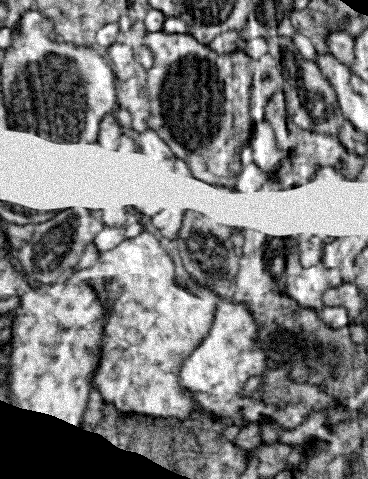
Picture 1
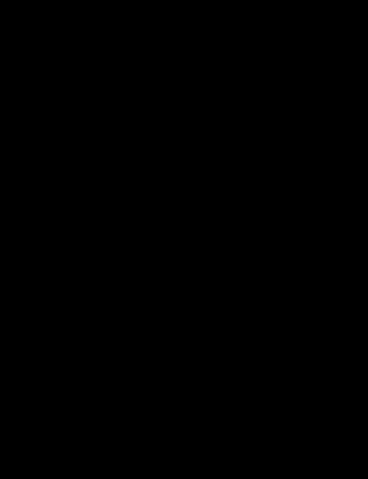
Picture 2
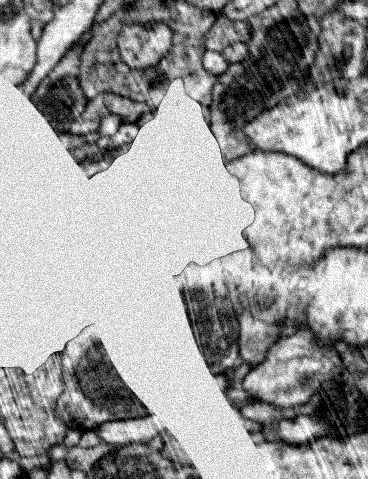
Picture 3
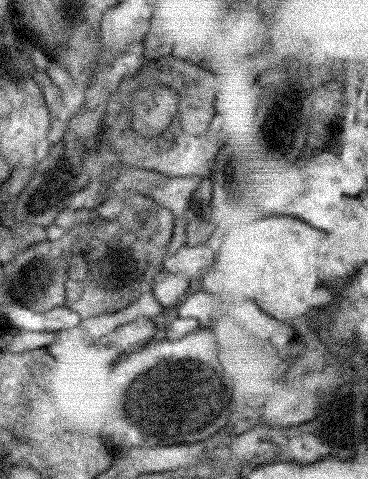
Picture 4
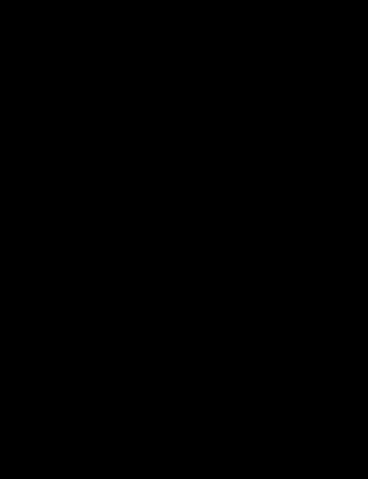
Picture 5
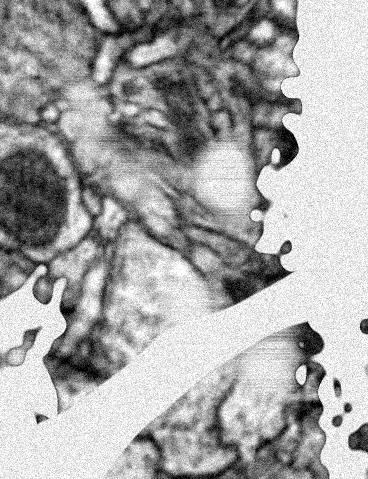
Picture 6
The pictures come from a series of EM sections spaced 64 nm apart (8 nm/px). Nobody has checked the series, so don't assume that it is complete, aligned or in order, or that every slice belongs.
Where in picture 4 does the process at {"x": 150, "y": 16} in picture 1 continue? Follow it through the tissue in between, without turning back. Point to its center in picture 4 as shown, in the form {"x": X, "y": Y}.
{"x": 30, "y": 340}

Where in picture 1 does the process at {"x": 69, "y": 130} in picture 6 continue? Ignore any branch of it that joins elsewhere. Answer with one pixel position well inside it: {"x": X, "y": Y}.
{"x": 121, "y": 58}

